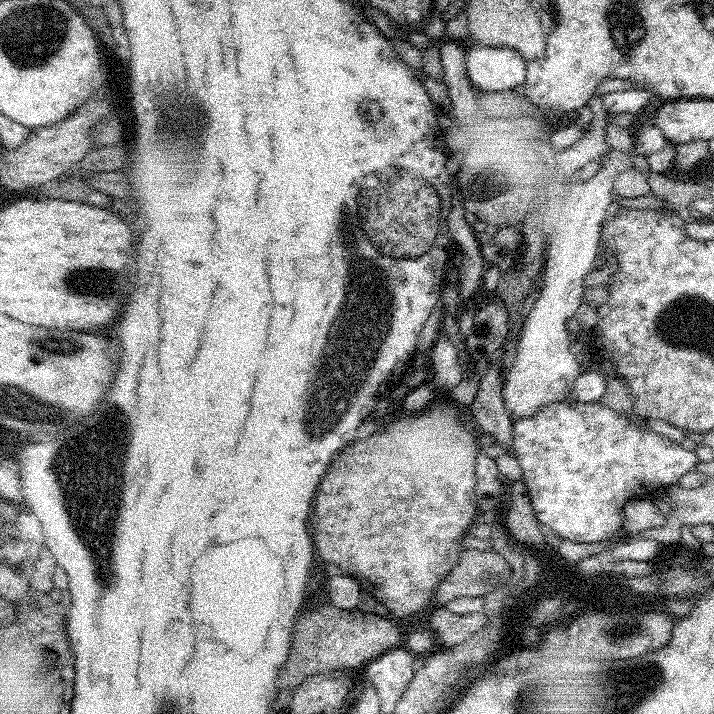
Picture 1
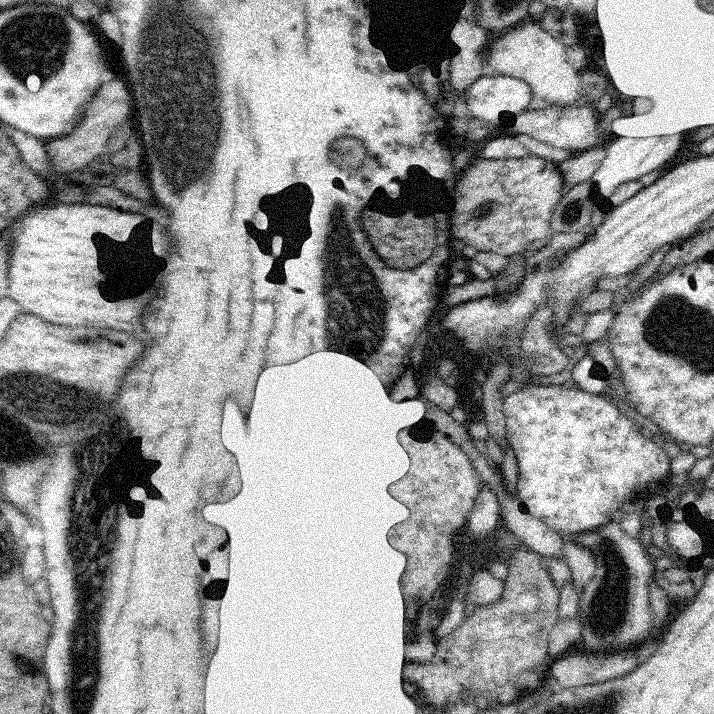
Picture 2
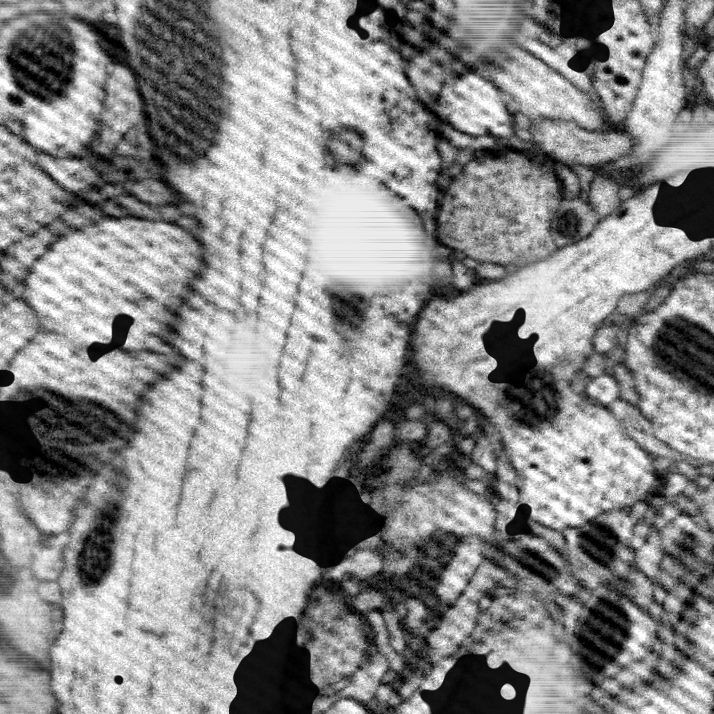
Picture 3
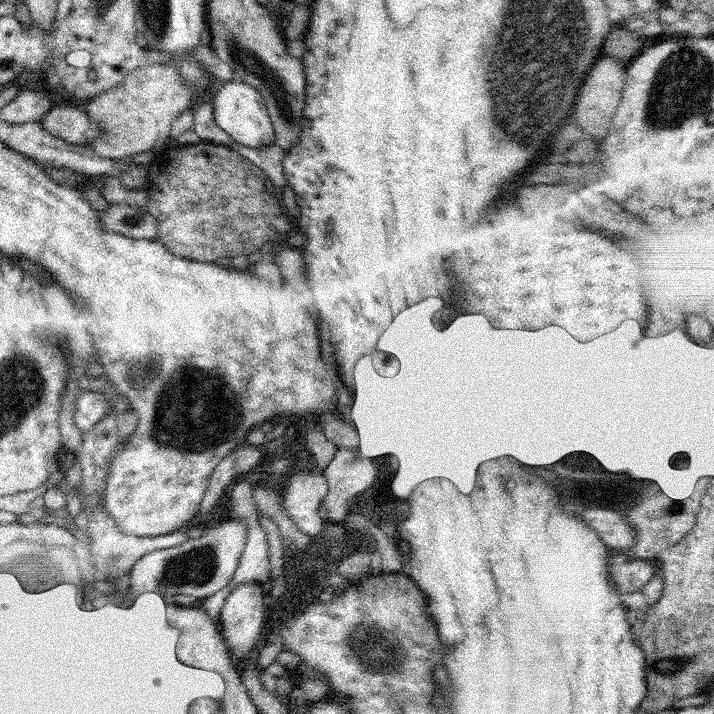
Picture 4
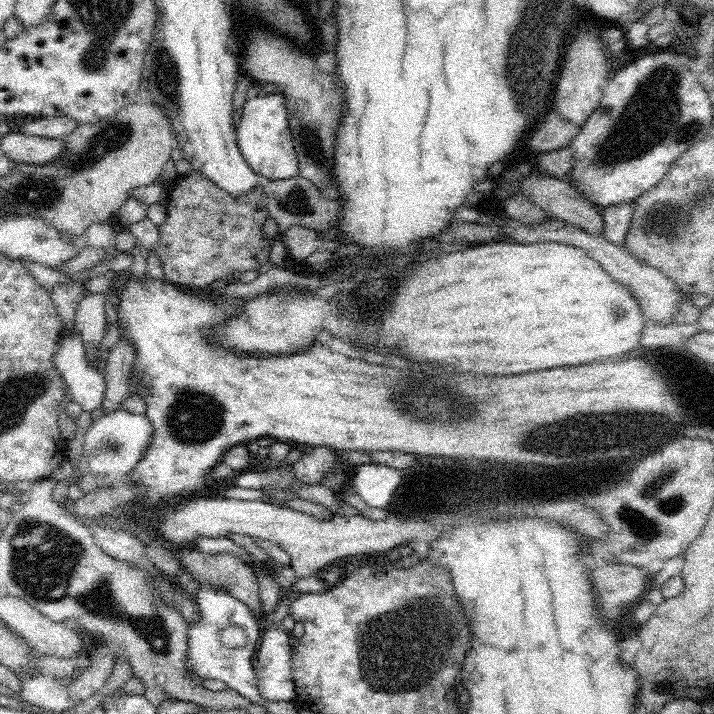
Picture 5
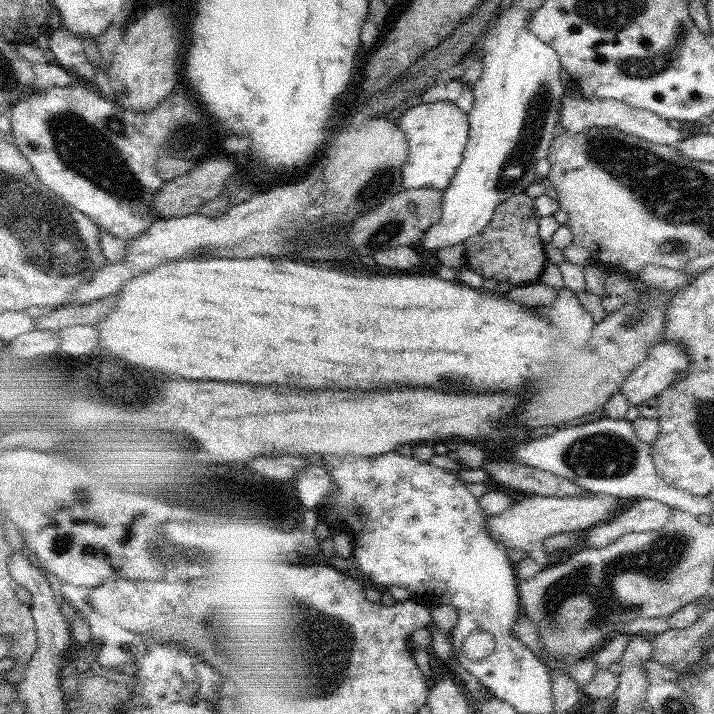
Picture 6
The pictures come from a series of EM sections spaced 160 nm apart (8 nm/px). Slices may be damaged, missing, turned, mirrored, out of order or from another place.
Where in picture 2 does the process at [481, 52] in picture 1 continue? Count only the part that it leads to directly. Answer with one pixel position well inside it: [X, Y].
[500, 100]

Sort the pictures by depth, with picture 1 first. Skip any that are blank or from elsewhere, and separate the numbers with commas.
1, 2, 3, 4, 5, 6

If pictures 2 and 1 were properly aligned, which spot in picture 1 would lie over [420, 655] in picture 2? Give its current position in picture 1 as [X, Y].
[420, 633]

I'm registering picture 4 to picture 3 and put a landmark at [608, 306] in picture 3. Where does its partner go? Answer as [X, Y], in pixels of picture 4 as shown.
[103, 305]

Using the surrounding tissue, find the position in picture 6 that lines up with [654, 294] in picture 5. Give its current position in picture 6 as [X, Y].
[59, 294]

